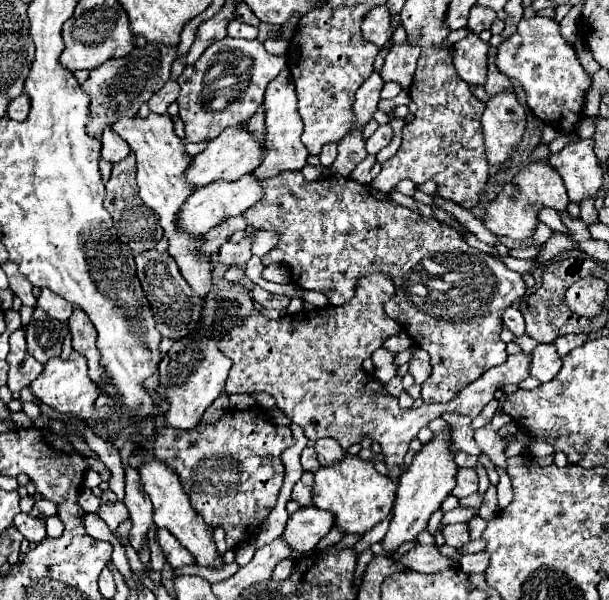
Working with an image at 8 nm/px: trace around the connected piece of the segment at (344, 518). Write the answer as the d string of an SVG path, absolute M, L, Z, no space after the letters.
M348 454L334 466L322 466L316 472L312 498L314 506L320 506L322 510L328 510L336 516L336 526L340 530L346 534L364 534L390 514L396 500L396 484L382 476L372 462Z

